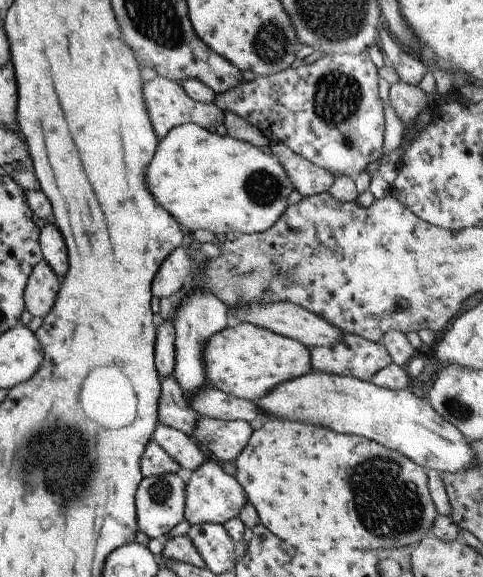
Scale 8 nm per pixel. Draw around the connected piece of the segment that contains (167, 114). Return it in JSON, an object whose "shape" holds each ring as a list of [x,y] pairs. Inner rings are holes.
{"shape":[[[156,76],[155,78],[142,83],[142,98],[145,104],[151,127],[157,139],[160,140],[172,127],[194,123],[203,129],[214,131],[217,125],[221,125],[224,120],[224,113],[211,103],[199,103],[193,101],[184,91],[179,83],[169,81],[167,78]]]}

